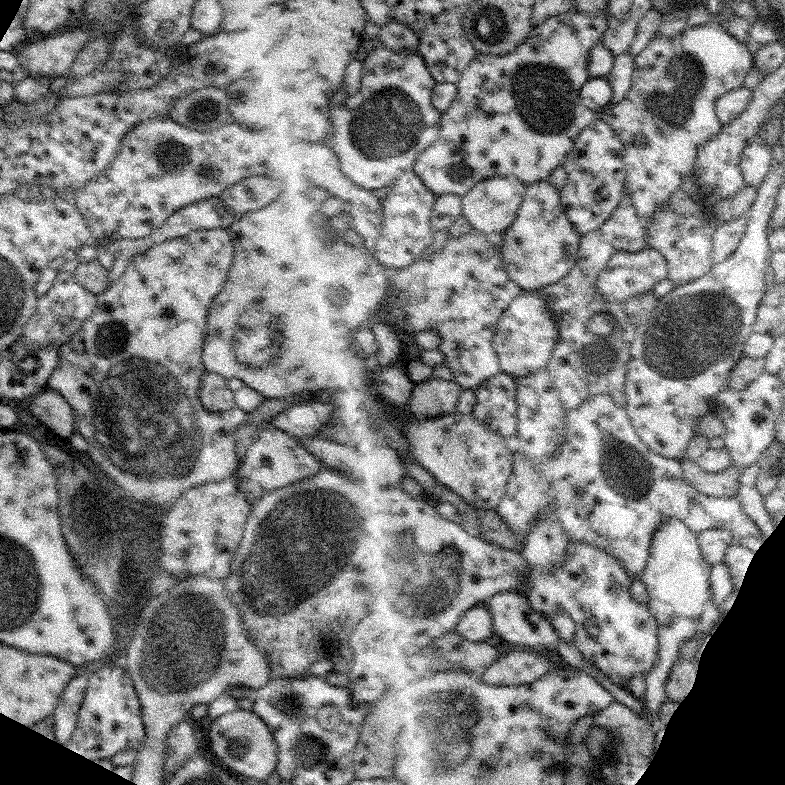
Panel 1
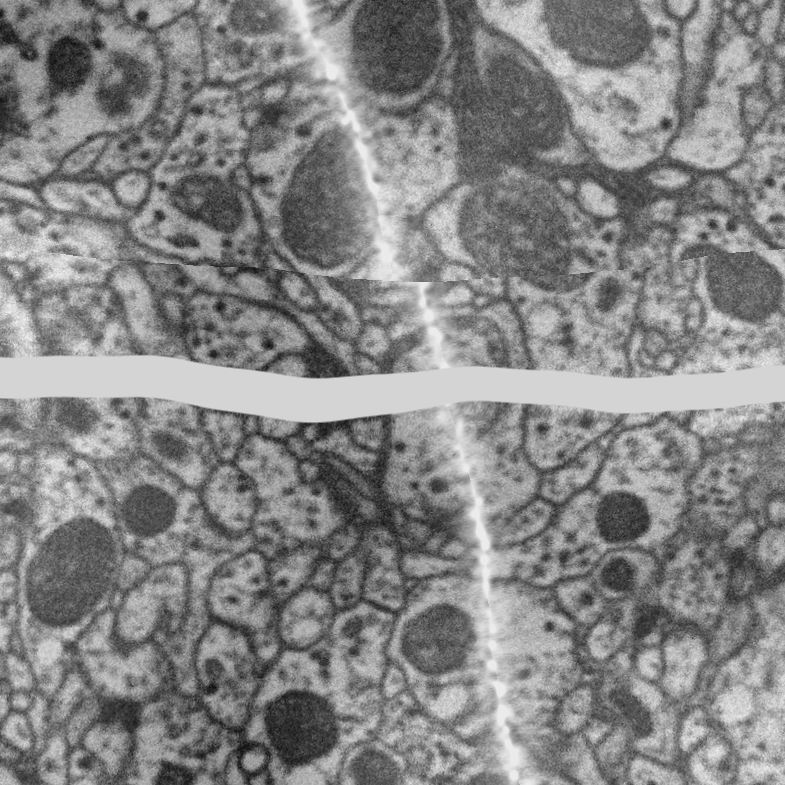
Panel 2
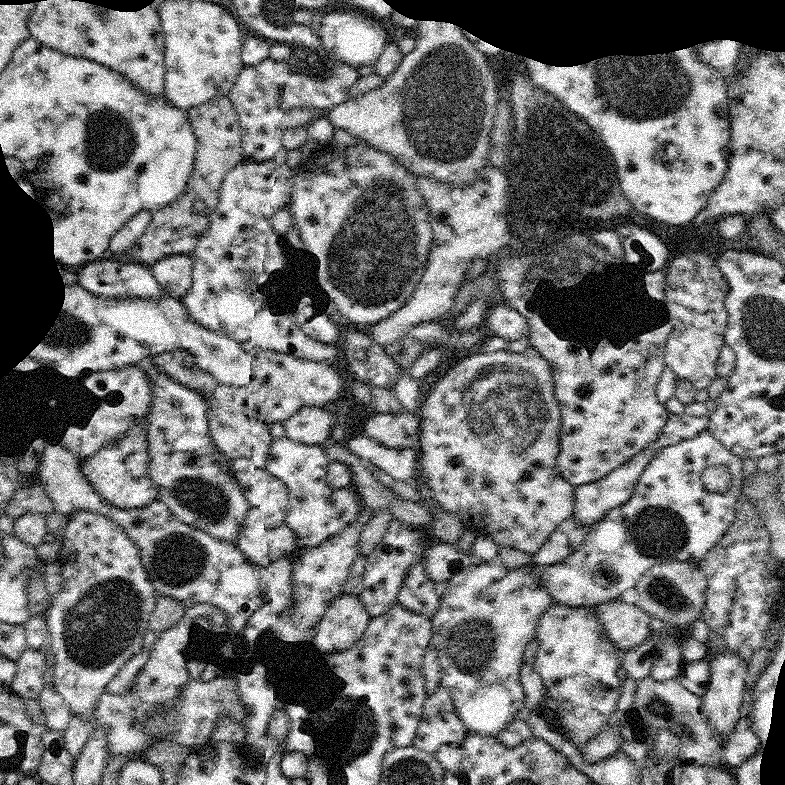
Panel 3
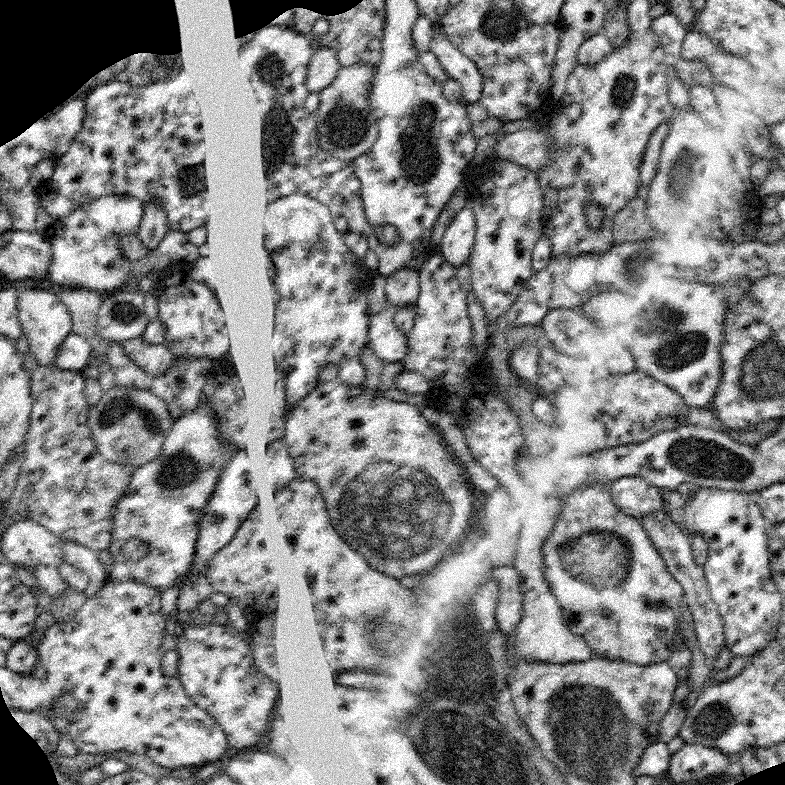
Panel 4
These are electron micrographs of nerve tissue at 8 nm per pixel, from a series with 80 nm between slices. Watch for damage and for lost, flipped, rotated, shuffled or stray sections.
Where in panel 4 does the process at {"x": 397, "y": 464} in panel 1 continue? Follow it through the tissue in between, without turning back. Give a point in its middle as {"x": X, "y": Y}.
{"x": 629, "y": 495}

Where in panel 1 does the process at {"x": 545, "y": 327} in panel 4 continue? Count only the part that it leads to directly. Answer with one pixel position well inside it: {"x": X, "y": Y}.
{"x": 524, "y": 338}

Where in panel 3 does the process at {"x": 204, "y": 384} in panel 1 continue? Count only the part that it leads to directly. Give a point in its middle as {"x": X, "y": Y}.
{"x": 504, "y": 321}

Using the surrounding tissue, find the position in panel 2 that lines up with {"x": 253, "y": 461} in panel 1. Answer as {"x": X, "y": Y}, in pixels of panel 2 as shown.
{"x": 398, "y": 238}

